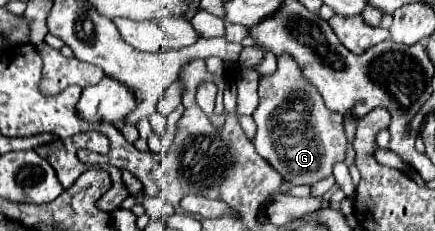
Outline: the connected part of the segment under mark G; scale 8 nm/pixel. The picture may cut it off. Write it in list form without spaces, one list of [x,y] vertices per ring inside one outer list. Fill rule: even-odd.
[[[276,54],[278,68],[272,76],[262,76],[260,86],[258,86],[258,96],[260,104],[254,112],[254,122],[258,126],[254,146],[256,152],[286,180],[292,184],[314,184],[318,180],[324,180],[332,174],[332,166],[336,162],[344,160],[346,154],[346,132],[344,132],[344,118],[340,114],[332,114],[326,106],[324,100],[320,98],[320,92],[316,86],[312,86],[296,60],[290,54]]]

